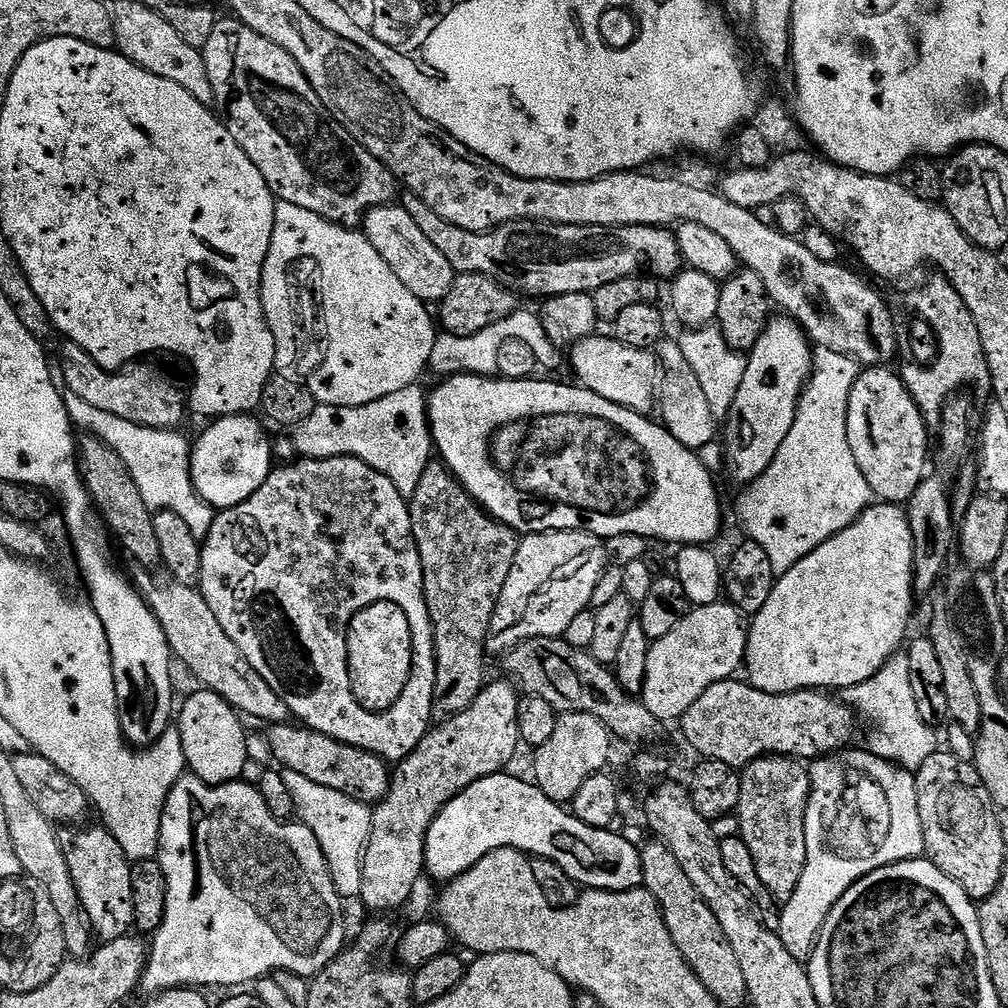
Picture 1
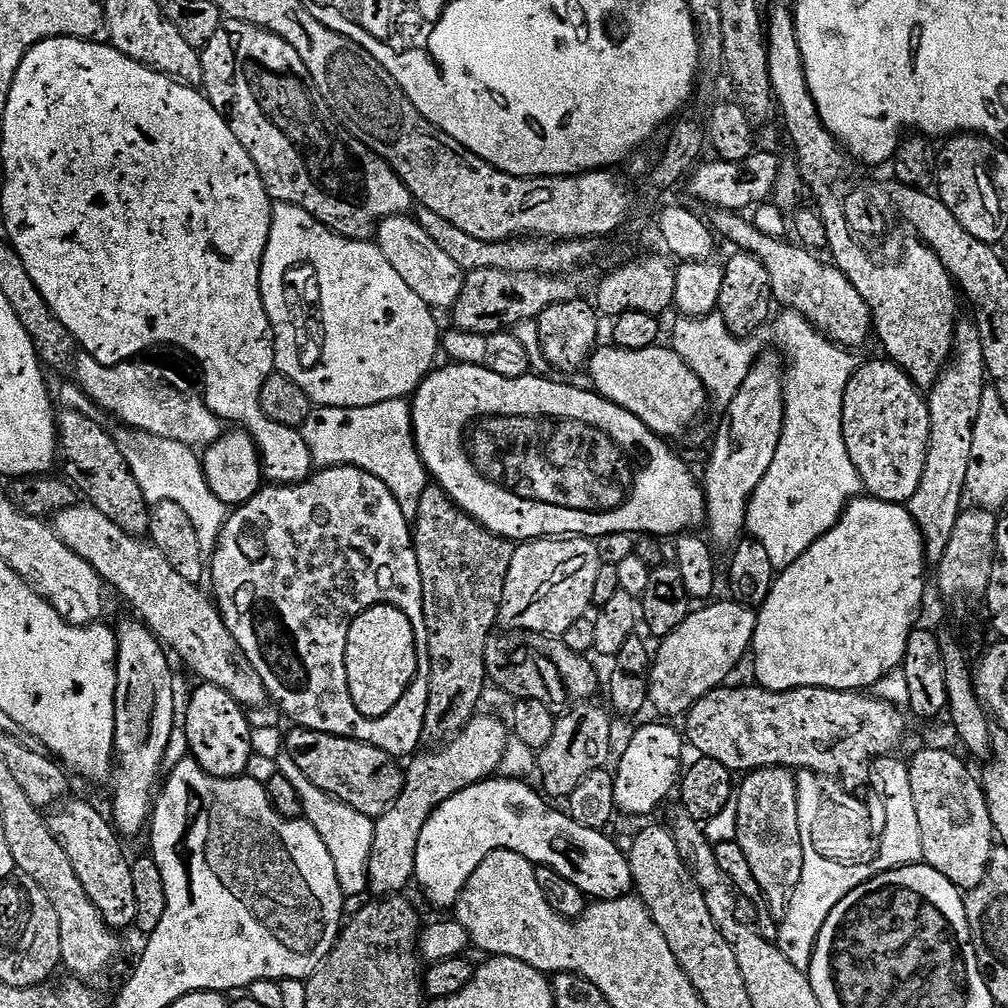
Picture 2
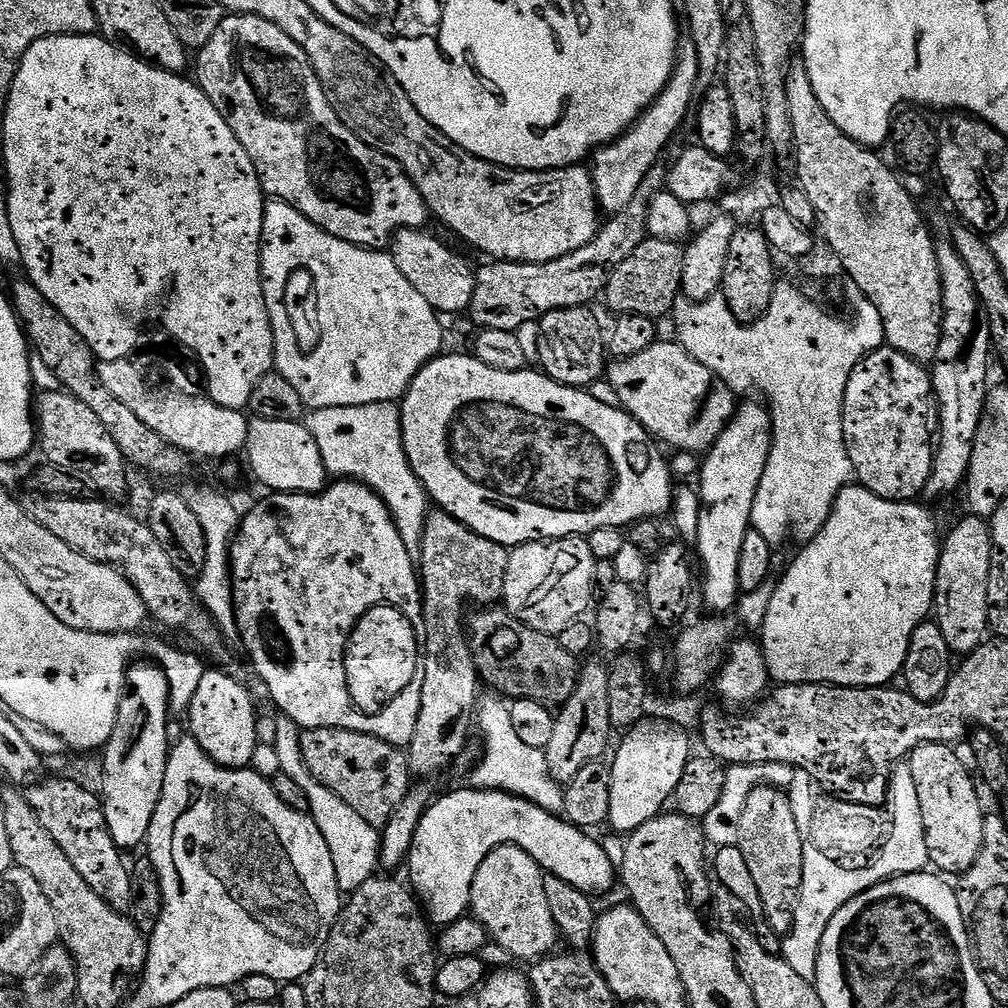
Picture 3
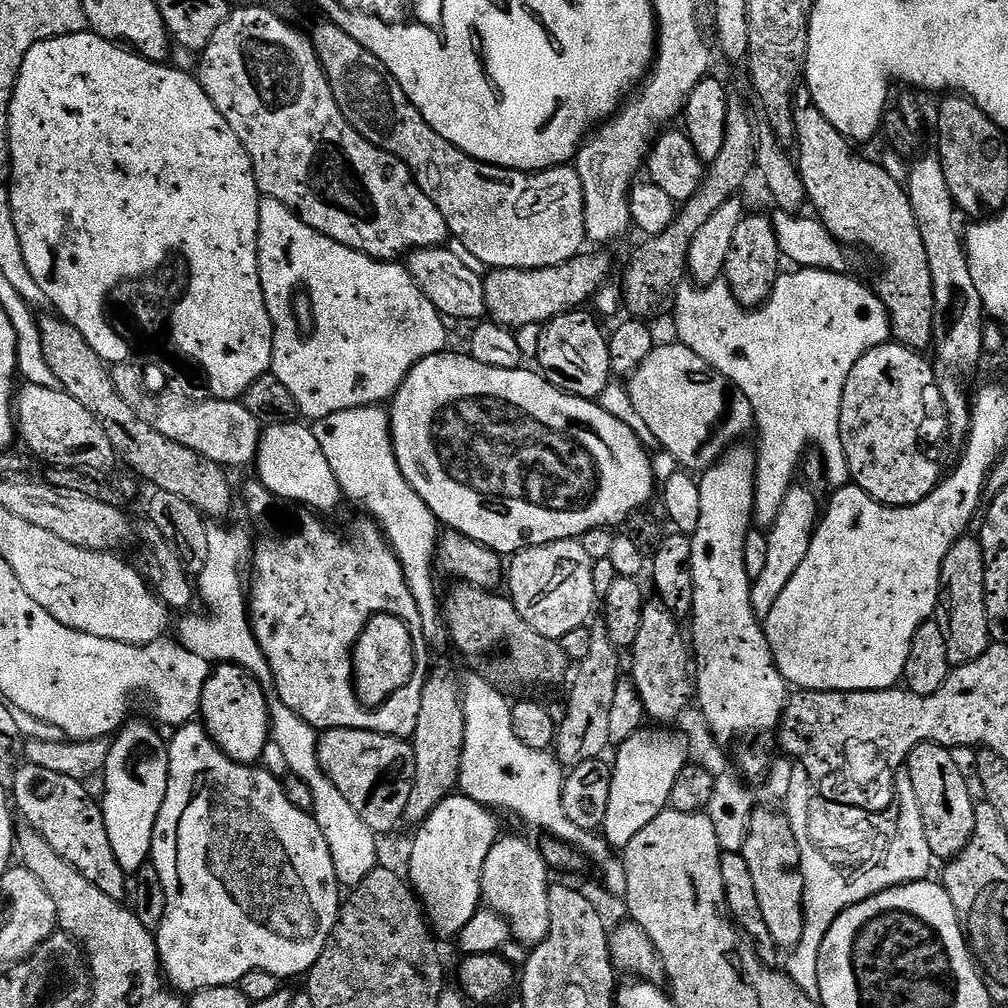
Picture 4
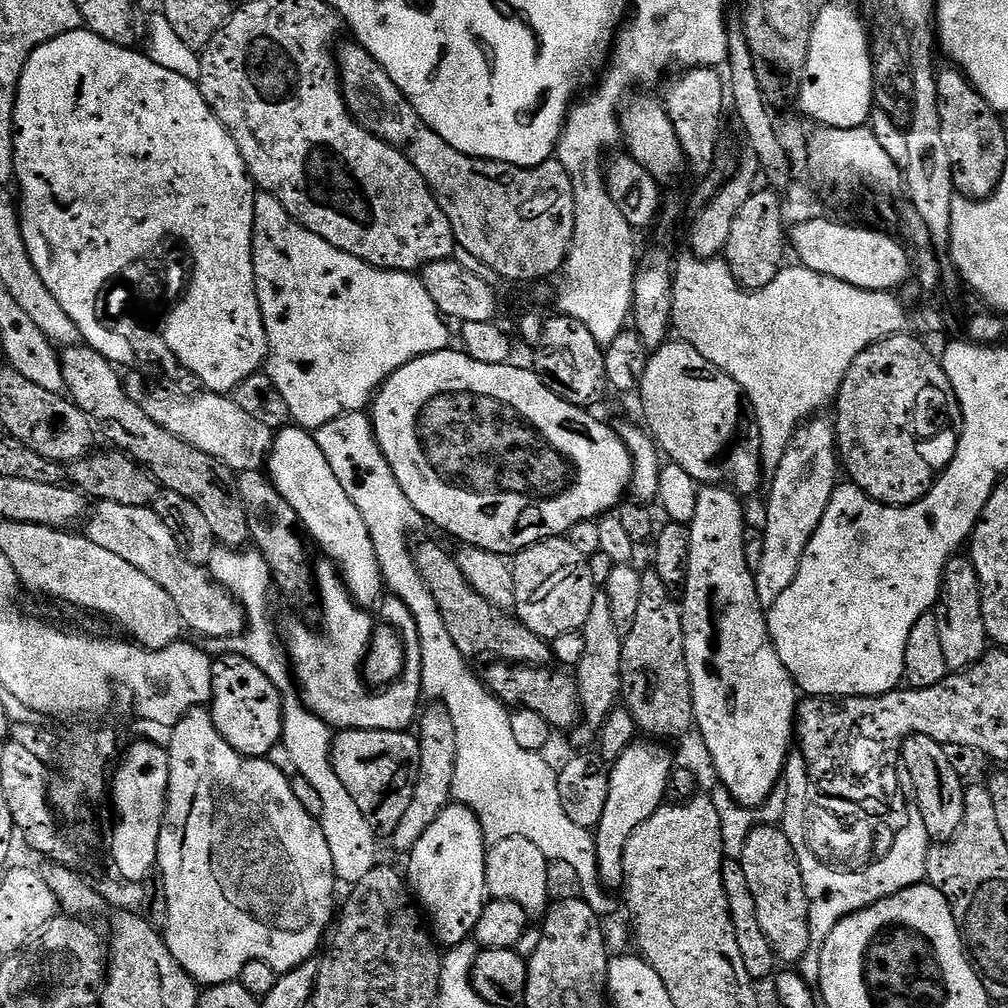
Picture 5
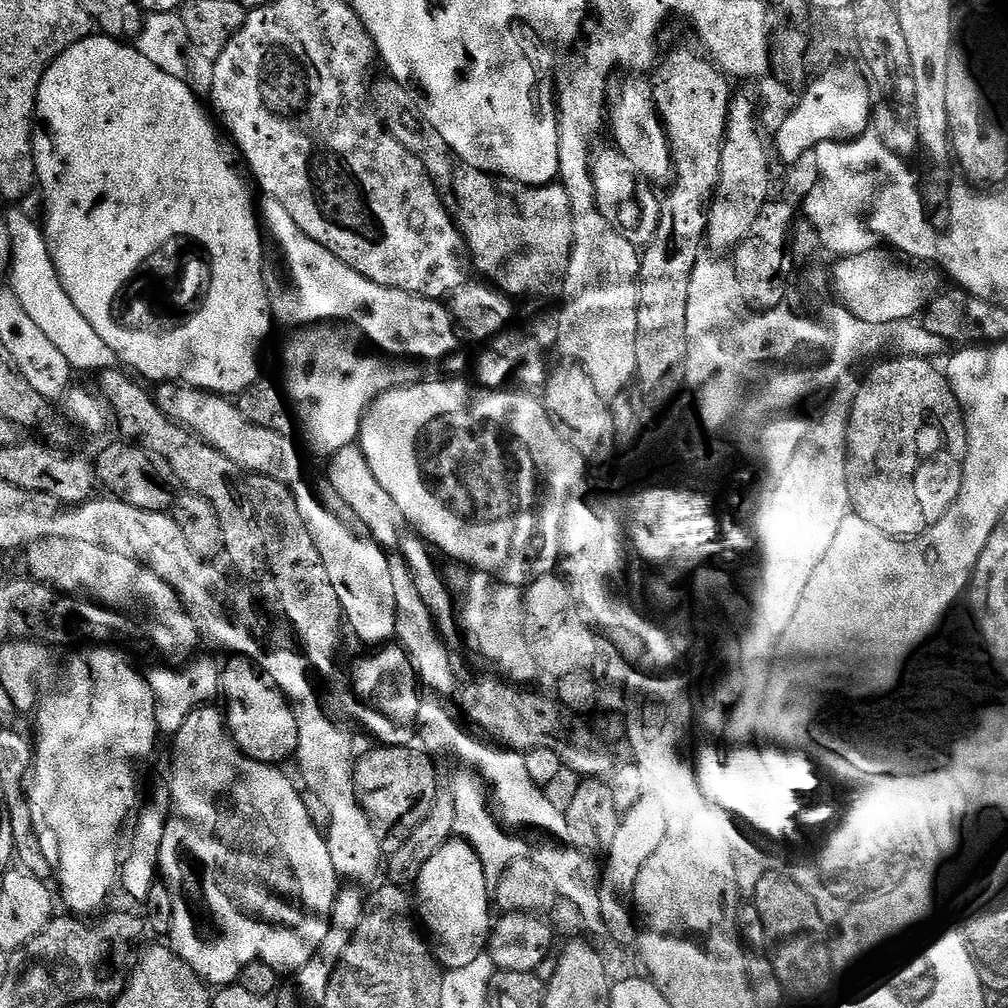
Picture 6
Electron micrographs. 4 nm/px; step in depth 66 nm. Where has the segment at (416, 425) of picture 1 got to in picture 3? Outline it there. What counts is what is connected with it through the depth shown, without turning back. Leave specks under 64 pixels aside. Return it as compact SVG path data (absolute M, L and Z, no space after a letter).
M378 402L366 406L317 408L307 413L306 423L314 442L318 442L325 470L333 477L359 480L367 488L373 488L396 519L402 542L406 542L409 550L419 549L424 541L430 501L428 491L406 458L399 407L392 402Z

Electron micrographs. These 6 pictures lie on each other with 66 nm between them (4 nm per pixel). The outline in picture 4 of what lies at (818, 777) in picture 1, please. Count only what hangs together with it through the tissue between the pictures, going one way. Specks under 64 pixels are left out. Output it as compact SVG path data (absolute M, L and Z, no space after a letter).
M912 804L912 828L910 828L910 832L906 834L904 828L897 828L899 839L896 840L888 857L886 857L886 864L879 869L871 868L869 872L862 871L860 874L856 874L853 879L849 879L825 871L825 860L819 859L818 854L813 852L809 855L810 868L803 874L804 928L802 942L796 948L791 949L790 958L788 964L784 966L784 970L811 1000L819 1001L820 999L821 987L818 986L817 964L820 961L821 944L838 916L846 909L858 902L865 901L866 898L873 897L874 894L880 893L886 888L924 880L931 875L930 870L932 864L934 865L934 857L930 850L930 844L926 838L922 838L923 830L920 830L918 813L920 813L918 806Z

